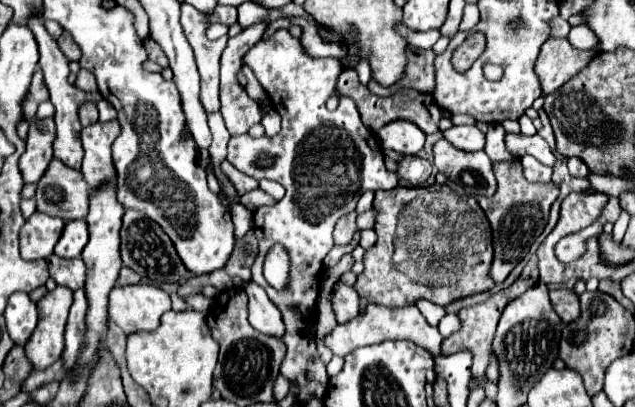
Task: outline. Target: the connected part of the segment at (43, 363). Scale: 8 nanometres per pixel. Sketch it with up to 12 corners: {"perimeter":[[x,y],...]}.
{"perimeter":[[58,285],[38,305],[26,355],[34,369],[60,359],[72,291]]}

